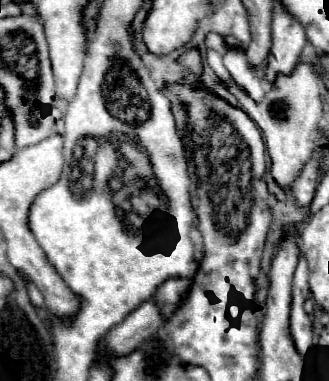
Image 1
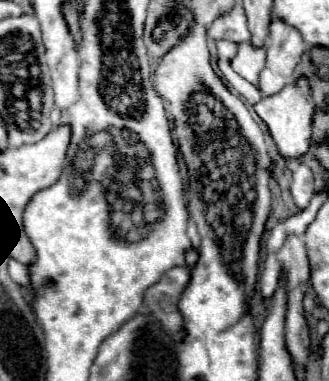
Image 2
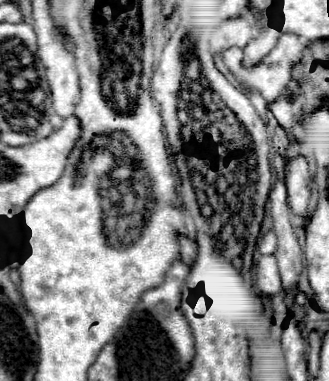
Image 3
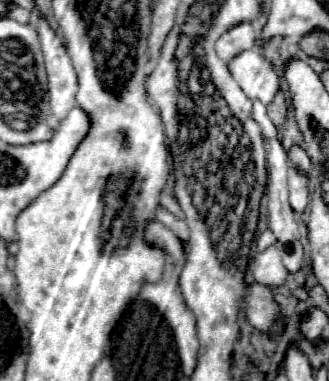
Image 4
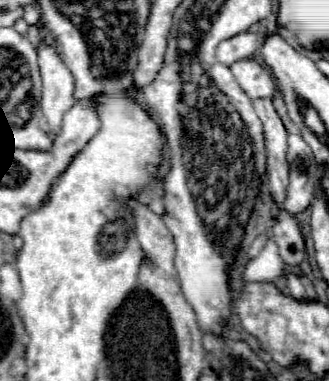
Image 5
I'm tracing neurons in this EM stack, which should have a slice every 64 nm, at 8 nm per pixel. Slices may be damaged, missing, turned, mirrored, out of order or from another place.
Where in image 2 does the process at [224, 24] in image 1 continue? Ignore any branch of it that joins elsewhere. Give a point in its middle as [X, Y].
[233, 26]

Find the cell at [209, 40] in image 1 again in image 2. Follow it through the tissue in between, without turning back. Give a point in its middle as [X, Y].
[227, 51]

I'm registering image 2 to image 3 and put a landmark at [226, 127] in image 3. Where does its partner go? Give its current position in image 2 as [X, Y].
[227, 129]

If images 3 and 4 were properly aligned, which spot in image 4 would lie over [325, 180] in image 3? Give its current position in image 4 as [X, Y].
[324, 179]

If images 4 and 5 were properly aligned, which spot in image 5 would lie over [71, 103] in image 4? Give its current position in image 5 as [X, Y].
[66, 107]

